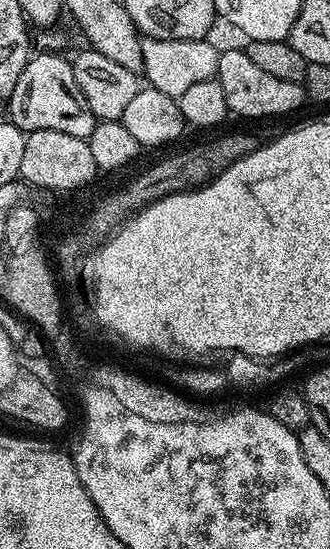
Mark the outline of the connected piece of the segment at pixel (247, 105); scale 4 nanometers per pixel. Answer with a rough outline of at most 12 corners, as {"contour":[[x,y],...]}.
{"contour":[[244,49],[217,57],[234,116],[269,119],[307,103],[301,83],[282,81]]}

